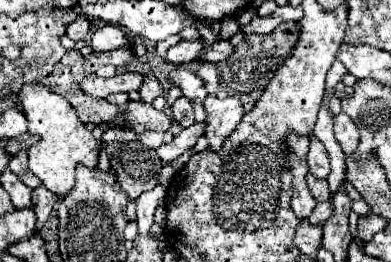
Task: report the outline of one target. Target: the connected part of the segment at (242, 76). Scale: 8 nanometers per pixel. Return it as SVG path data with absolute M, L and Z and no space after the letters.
M283 22L277 26L271 34L247 34L243 42L233 50L231 58L219 64L221 82L225 84L225 90L229 94L249 94L251 90L265 84L265 78L271 78L279 70L279 62L289 56L289 50L293 50L295 42L299 40L299 24L297 22Z

